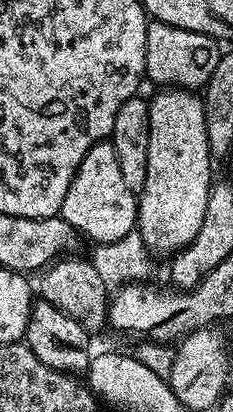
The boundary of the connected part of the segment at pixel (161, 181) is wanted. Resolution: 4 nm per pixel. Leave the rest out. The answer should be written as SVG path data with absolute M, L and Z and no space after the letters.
M162 88L157 93L149 99L148 176L144 176L144 188L137 195L136 229L151 255L173 256L196 240L196 232L204 224L212 185L212 155L205 101L193 90Z

